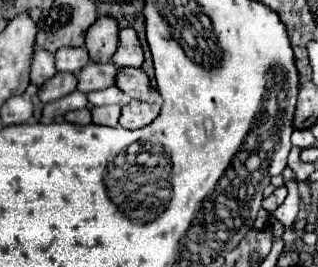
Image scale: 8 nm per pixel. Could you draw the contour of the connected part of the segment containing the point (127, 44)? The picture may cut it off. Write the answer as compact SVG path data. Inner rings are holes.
M135 29L119 31L119 47L111 57L111 63L117 67L141 67L143 65L143 49L137 39Z

